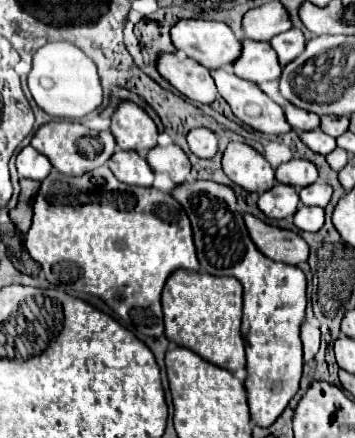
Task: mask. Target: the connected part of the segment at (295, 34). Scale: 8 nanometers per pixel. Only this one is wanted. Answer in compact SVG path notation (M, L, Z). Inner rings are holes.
M291 28L271 40L271 46L275 48L279 56L279 64L285 66L293 58L297 58L305 50L305 36L299 28Z

